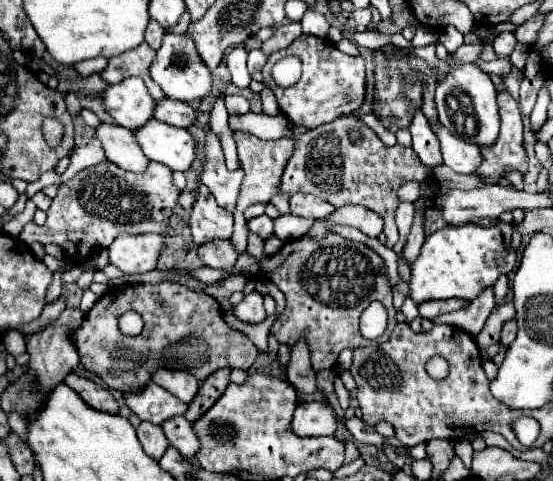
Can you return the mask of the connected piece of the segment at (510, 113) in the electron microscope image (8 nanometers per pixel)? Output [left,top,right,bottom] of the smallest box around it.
[477,92,527,184]

